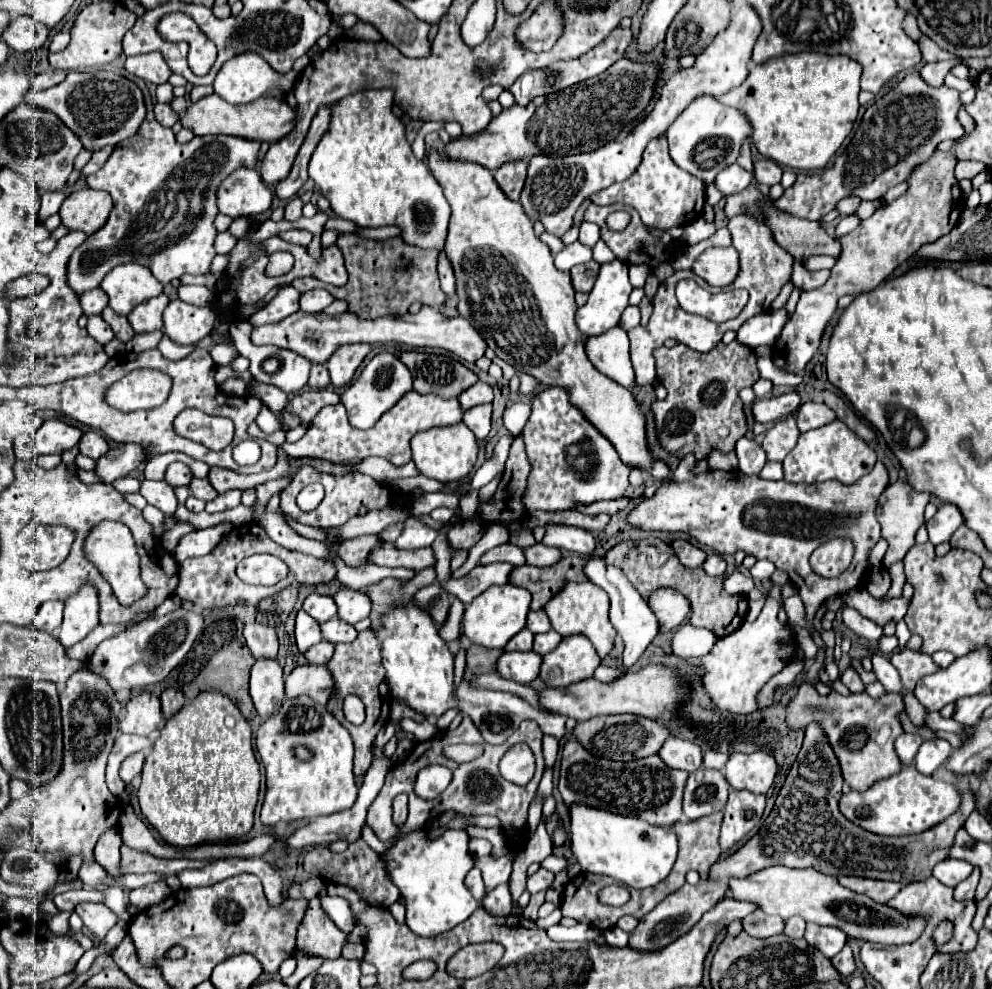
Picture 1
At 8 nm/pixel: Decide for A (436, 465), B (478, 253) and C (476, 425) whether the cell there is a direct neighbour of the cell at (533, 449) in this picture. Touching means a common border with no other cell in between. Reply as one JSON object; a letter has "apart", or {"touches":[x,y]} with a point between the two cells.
{"A":"apart","B":{"touches":[590,421]},"C":"apart"}

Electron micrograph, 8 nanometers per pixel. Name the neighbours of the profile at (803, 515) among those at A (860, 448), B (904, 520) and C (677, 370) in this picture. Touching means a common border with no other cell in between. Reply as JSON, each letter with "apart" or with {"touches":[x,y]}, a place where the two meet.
{"A":{"touches":[830,479]},"B":{"touches":[875,511]},"C":{"touches":[690,454]}}

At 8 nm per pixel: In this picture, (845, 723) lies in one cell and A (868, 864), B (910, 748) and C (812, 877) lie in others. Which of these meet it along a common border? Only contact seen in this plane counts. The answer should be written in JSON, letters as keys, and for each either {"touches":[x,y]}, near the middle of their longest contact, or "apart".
{"A":{"touches":[830,746]},"B":{"touches":[895,750]},"C":"apart"}

